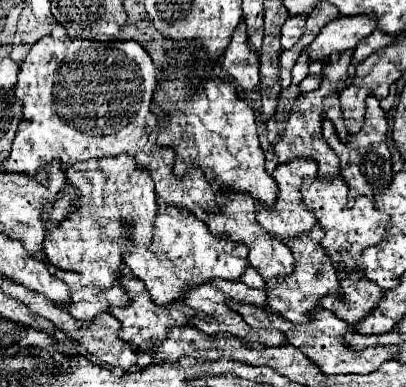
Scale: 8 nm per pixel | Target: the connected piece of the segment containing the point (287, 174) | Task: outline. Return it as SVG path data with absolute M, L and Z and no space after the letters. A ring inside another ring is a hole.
M305 157L291 159L287 163L277 165L271 175L277 181L277 187L279 187L277 199L275 199L275 205L273 207L257 205L257 209L255 209L257 223L261 227L265 227L269 233L273 233L277 239L289 241L289 239L295 239L299 233L309 231L317 223L317 217L313 215L313 211L307 209L307 205L301 199L301 183L303 183L305 177L317 177L317 163L313 159L305 159Z

